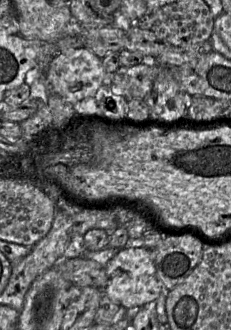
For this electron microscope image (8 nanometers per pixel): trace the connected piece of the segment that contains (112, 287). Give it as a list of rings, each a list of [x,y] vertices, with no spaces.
[[[124,247],[105,265],[106,286],[102,289],[112,301],[125,309],[141,308],[155,302],[162,292],[163,285],[157,277],[153,251],[144,247]]]

